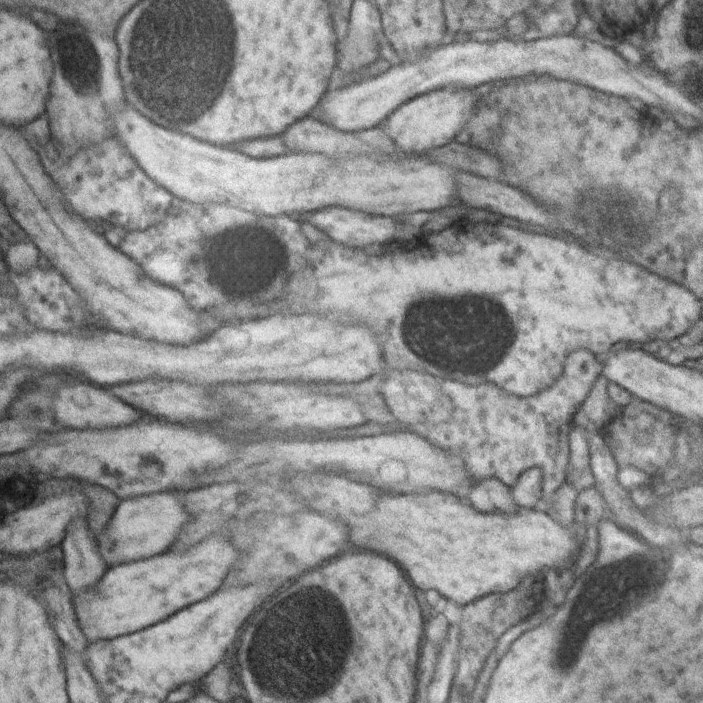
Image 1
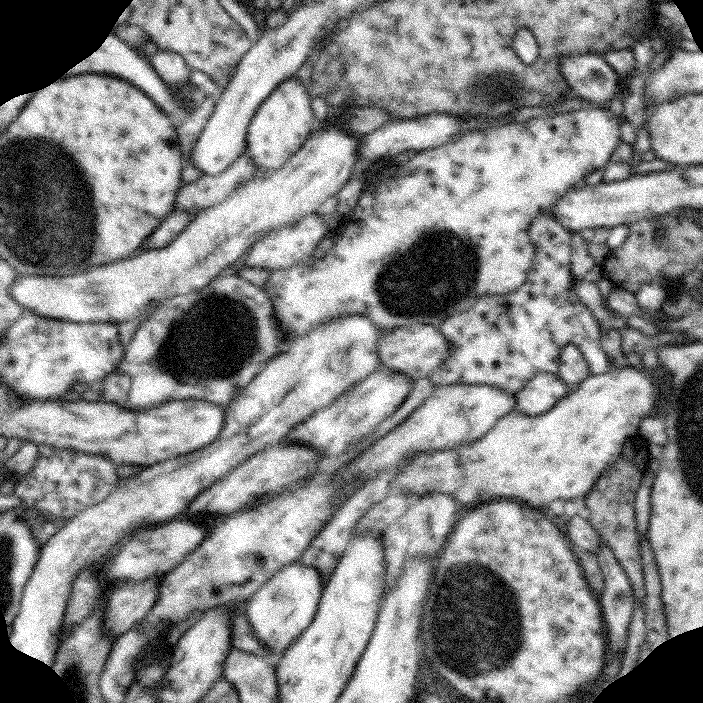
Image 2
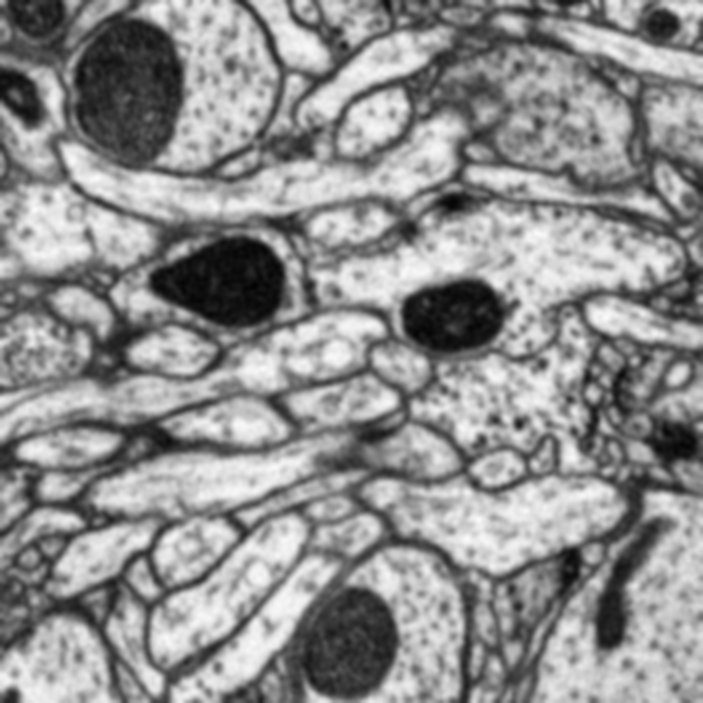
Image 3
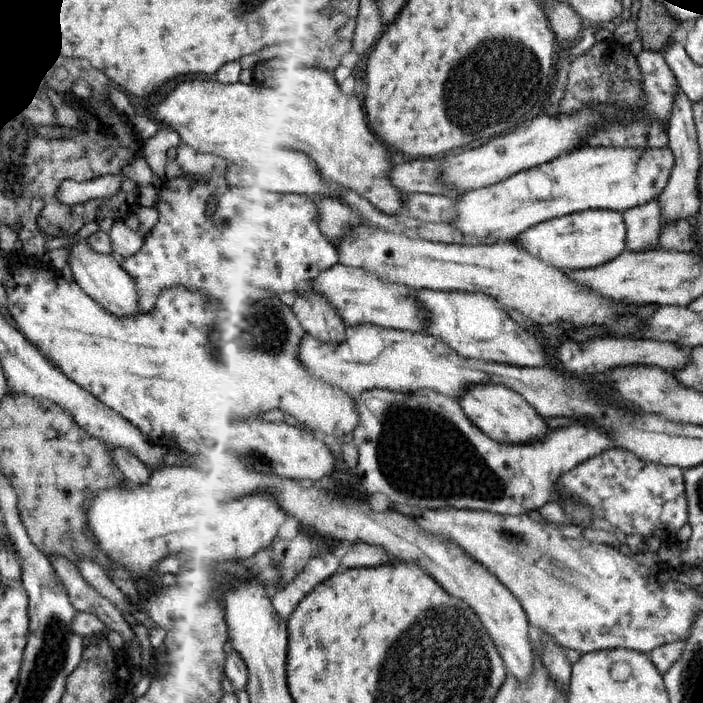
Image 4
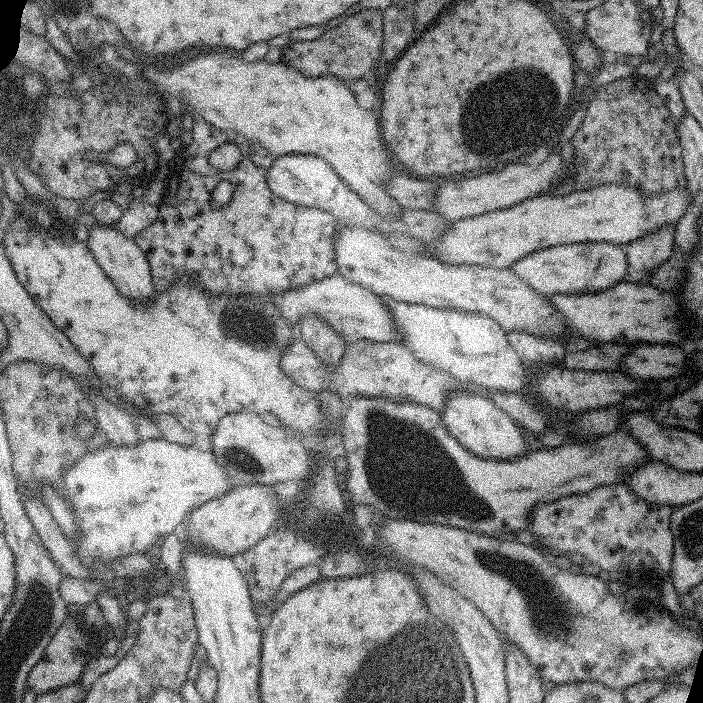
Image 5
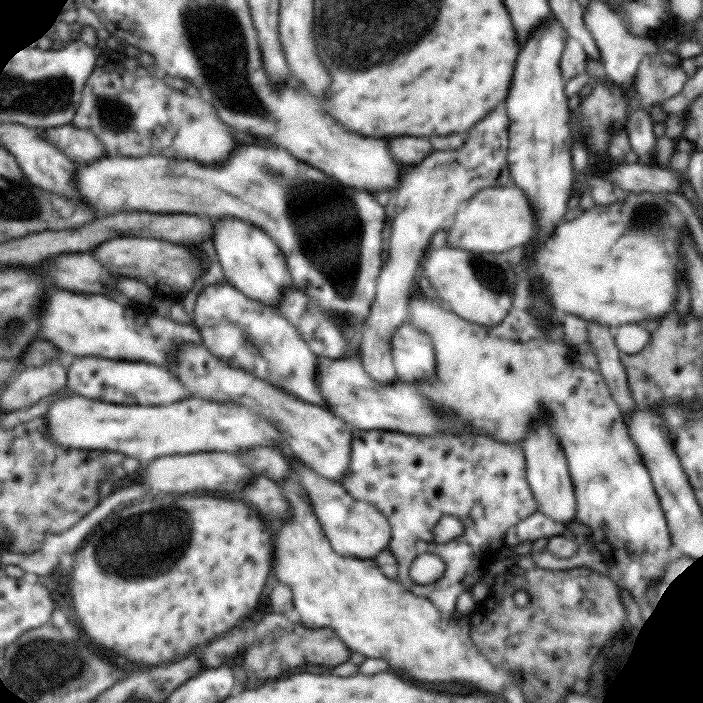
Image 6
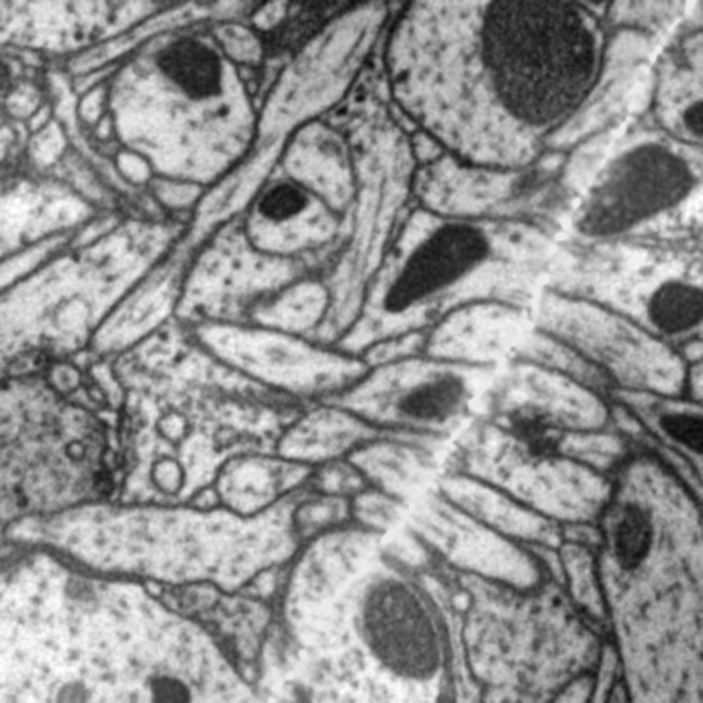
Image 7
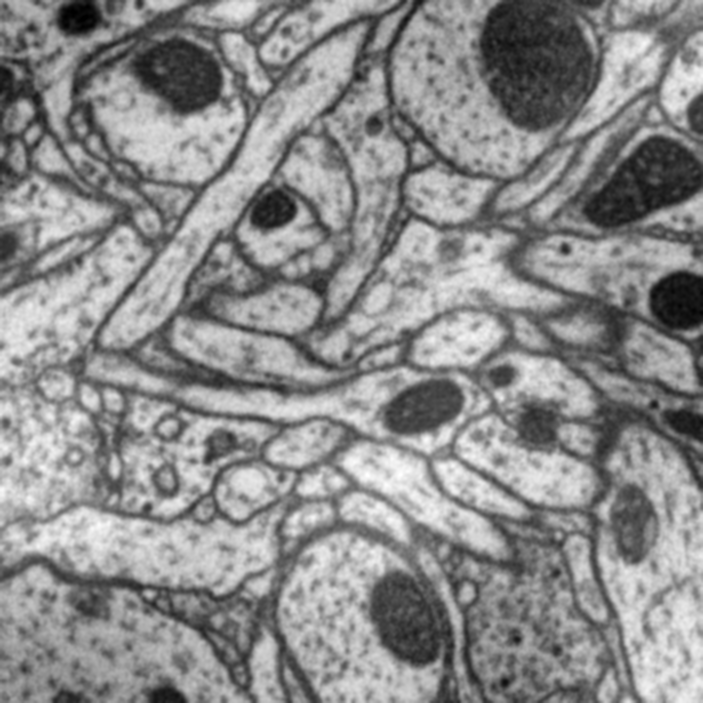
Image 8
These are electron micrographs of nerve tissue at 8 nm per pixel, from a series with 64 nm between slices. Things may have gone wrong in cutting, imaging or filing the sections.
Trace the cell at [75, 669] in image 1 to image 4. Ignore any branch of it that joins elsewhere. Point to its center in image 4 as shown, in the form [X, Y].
[698, 81]

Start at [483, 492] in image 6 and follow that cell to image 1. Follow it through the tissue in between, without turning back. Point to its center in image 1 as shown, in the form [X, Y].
[499, 437]

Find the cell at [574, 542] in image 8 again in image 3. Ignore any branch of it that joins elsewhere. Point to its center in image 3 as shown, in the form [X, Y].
[140, 576]

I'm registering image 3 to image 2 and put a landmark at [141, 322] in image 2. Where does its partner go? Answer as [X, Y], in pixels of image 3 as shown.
[172, 237]

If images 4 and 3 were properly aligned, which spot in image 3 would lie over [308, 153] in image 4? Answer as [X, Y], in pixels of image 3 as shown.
[477, 496]

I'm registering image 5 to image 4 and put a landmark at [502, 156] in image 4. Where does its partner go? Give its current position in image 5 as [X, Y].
[514, 181]

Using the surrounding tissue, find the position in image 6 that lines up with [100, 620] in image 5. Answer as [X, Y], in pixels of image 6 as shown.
[660, 151]

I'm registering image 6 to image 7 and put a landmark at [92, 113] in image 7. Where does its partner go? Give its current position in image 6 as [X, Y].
[700, 318]

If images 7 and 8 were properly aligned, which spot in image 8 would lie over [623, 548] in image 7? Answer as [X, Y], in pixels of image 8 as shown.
[627, 541]

